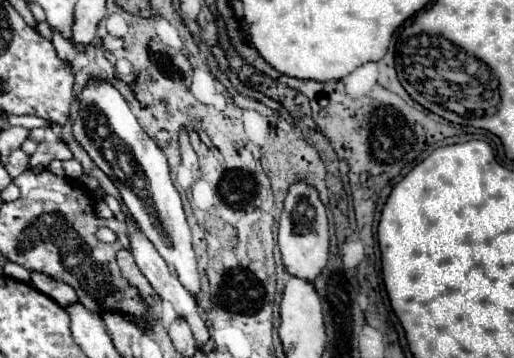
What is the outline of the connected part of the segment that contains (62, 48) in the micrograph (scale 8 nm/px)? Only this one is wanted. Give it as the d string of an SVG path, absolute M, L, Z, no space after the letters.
M55 35L55 37L53 37L53 45L55 45L57 55L59 55L61 59L69 59L69 61L71 61L77 53L81 53L79 47L75 47L75 43L67 43L67 39L63 39L61 35Z

